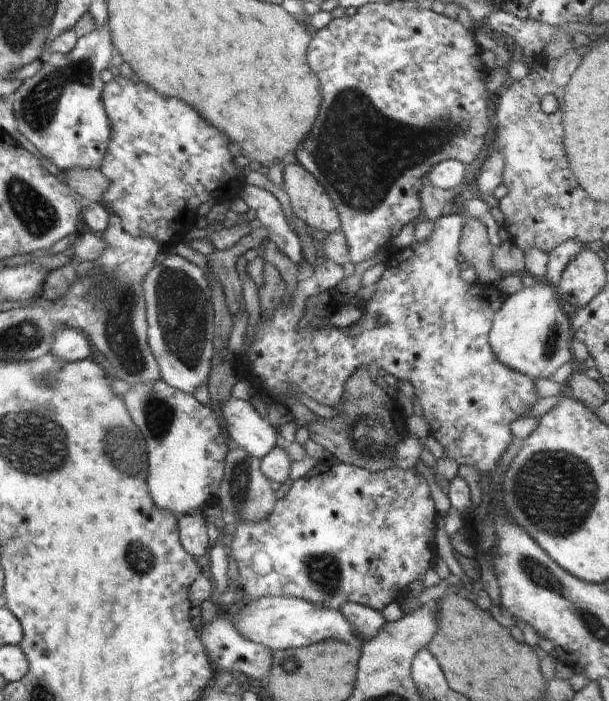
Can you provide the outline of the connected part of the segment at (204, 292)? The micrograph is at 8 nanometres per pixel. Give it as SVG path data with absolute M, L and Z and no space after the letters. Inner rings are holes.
M174 253L162 255L143 282L147 314L147 341L159 366L161 379L171 387L192 394L200 384L207 383L214 356L215 312L209 294L211 288L206 271Z

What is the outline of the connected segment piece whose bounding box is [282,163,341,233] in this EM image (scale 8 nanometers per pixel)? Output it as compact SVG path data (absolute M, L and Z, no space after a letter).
M300 163L284 167L284 183L282 187L288 193L292 210L296 217L300 218L309 227L309 230L322 230L322 232L336 233L341 228L341 220L333 200L330 200L324 187L310 174Z

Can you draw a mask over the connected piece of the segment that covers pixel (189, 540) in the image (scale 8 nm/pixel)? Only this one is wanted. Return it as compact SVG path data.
M196 510L177 520L182 546L200 562L206 562L210 546L208 544L208 527L202 510Z

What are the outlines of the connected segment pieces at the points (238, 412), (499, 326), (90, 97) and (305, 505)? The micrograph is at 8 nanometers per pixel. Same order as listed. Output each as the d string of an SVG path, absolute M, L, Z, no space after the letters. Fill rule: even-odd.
M230 397L219 405L231 442L262 460L275 446L274 427L260 417L251 400Z
M541 279L532 288L524 287L515 294L506 295L494 315L489 343L504 366L531 379L548 379L562 364L571 360L573 337L570 318L562 310L554 287Z
M108 26L77 39L68 54L48 52L43 65L12 93L13 111L22 134L59 169L98 169L111 137L103 103L102 70L114 54Z
M335 459L322 460L314 468L309 470L304 476L293 480L288 493L275 502L271 513L266 518L258 522L240 521L235 532L231 535L230 554L236 560L236 566L241 574L240 584L242 593L246 600L257 600L260 597L294 597L302 599L316 606L326 607L332 610L340 610L346 603L356 603L365 607L380 611L391 602L401 600L408 594L408 584L410 582L422 582L424 574L433 567L432 562L434 550L436 550L436 519L438 512L434 507L434 499L430 493L428 480L418 473L414 468L401 469L394 465L385 471L372 471L340 463Z

